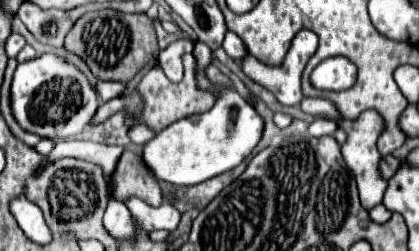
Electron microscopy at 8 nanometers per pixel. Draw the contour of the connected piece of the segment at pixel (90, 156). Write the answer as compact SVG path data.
M63 140L63 142L55 144L55 148L45 156L45 160L49 160L49 164L53 160L61 160L61 158L89 160L89 162L101 166L105 170L105 174L109 176L115 170L121 152L123 152L123 148L119 148L119 146L107 146L107 144L85 142L85 140Z

